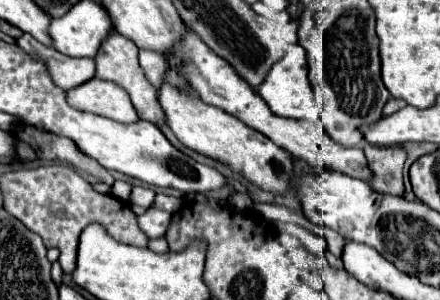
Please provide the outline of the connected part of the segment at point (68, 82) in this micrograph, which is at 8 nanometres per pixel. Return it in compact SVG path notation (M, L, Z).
M26 33L20 39L16 39L16 45L22 47L32 59L44 61L52 81L62 89L76 87L78 83L84 83L86 79L94 77L94 59L90 57L62 55L60 51L38 43L32 35Z

